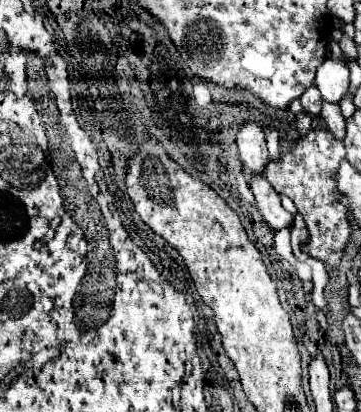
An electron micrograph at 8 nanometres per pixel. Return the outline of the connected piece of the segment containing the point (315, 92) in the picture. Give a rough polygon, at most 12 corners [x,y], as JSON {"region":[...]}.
{"region":[[315,85],[303,93],[301,107],[311,117],[319,115],[321,93]]}

